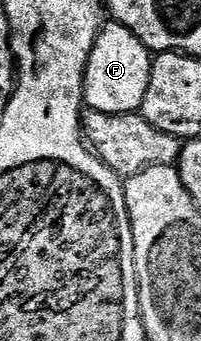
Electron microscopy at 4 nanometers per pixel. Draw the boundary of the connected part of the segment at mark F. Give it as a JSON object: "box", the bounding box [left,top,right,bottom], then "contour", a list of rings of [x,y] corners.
{"box":[83,20,153,114],"contour":[[[111,20],[100,29],[97,40],[93,44],[93,52],[87,61],[87,71],[83,77],[83,101],[90,109],[106,114],[134,114],[142,111],[145,92],[149,88],[151,60],[153,54],[119,22]]]}

